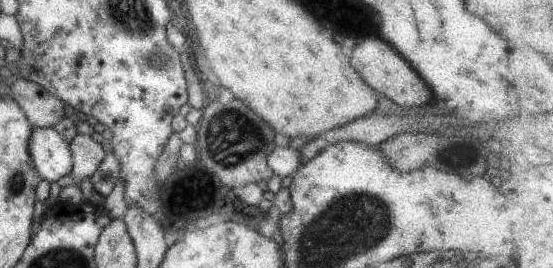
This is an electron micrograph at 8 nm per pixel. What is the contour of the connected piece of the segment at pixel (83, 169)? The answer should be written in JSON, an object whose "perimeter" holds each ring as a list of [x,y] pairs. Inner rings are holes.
{"perimeter":[[[76,134],[70,142],[70,149],[72,149],[73,159],[71,175],[74,185],[78,186],[82,179],[96,173],[107,152],[104,151],[101,143],[92,139],[91,135],[84,134]]]}

